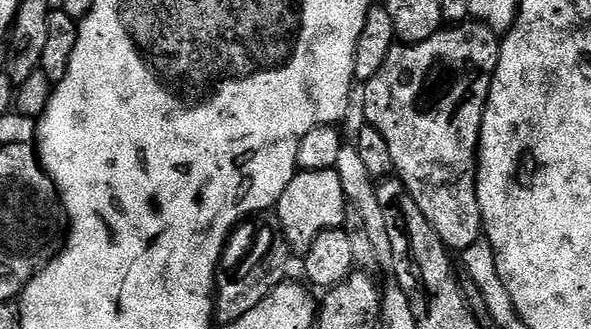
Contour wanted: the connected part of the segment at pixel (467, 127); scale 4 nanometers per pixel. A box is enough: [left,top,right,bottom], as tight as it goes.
[364,22,501,254]

